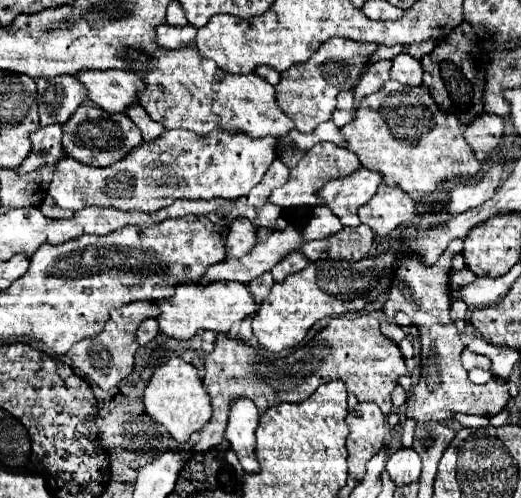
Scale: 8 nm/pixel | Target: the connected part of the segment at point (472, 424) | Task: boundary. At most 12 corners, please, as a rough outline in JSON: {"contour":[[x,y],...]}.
{"contour":[[456,413],[452,420],[463,427],[480,429],[490,424],[489,418]]}

